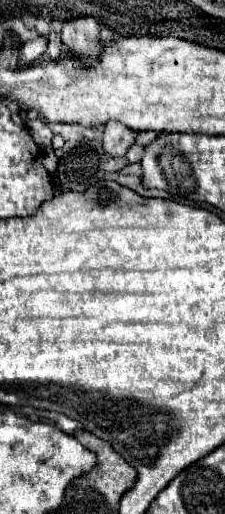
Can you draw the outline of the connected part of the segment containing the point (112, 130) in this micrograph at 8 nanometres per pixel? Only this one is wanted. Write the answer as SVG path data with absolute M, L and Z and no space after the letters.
M112 122L112 124L106 124L106 130L104 130L104 150L108 156L124 156L128 152L128 148L136 142L136 136L138 132L130 130L128 126L120 124L120 122Z

